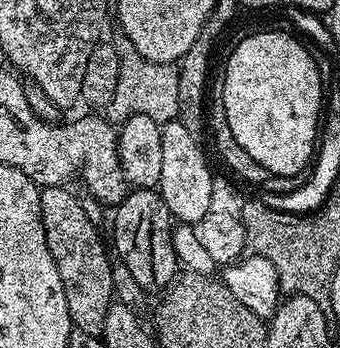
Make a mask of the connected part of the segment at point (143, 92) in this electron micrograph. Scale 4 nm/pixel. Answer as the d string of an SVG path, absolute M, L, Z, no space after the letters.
M122 42L122 46L117 48L115 53L119 56L117 68L120 71L120 79L117 80L116 94L105 109L106 116L112 122L122 123L128 117L133 115L149 115L149 119L160 123L165 121L173 121L179 115L179 70L174 64L162 65L161 63L153 63L149 59L145 59L141 54L128 42Z

